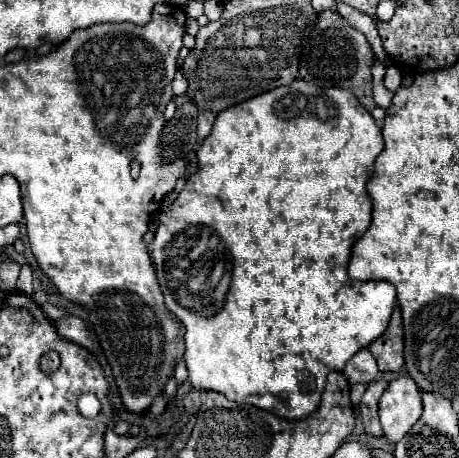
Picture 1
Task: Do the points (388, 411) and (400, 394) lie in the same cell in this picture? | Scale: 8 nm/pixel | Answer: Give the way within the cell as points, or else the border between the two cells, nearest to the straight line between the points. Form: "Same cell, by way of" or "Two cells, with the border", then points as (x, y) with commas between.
Same cell, by way of (397, 410)

